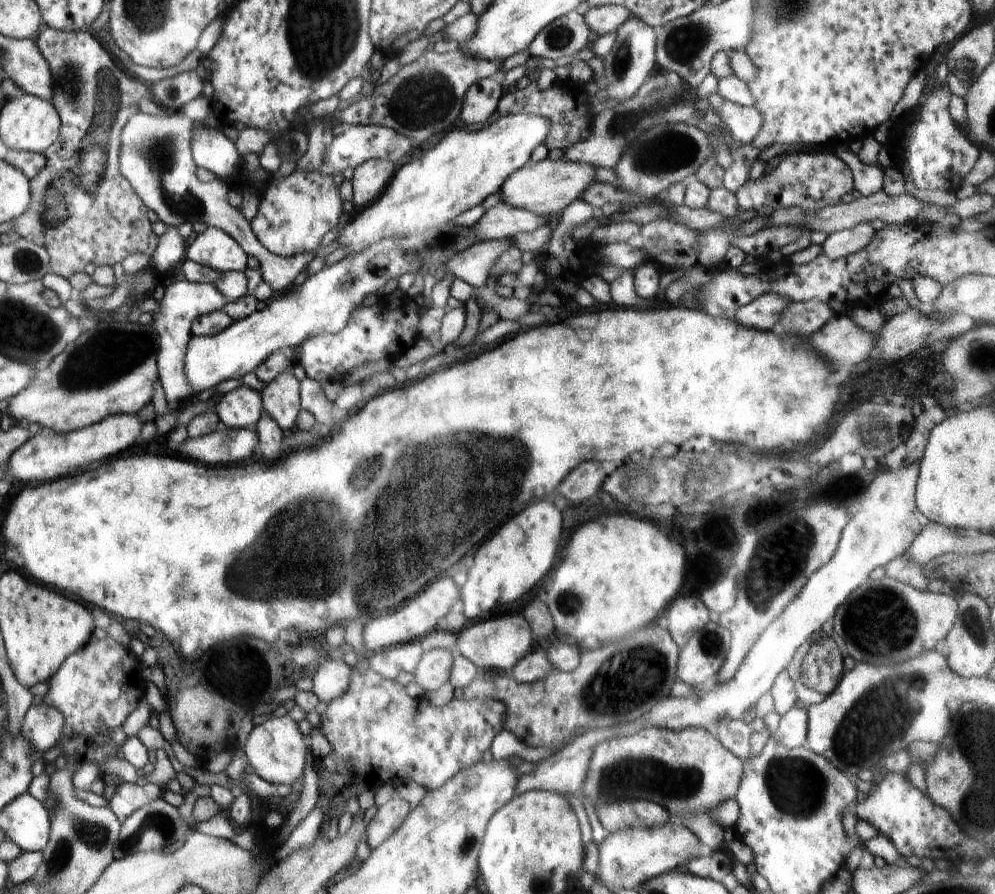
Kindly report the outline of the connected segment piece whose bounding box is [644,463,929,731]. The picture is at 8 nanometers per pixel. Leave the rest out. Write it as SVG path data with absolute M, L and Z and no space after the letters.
M918 463L901 468L896 474L884 472L874 478L862 508L846 524L832 560L808 577L798 596L760 633L735 675L723 685L716 684L713 689L695 688L690 697L668 695L644 714L644 726L671 731L692 727L707 729L722 717L743 719L746 712L754 710L758 699L771 690L775 678L789 667L796 650L821 631L822 624L832 619L838 606L862 582L866 582L872 570L905 554L916 535L929 523L915 503Z

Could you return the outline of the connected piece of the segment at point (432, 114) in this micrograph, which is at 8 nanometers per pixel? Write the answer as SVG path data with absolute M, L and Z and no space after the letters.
M460 49L447 53L436 53L436 51L424 51L422 55L411 64L400 67L397 74L391 77L386 83L375 83L374 91L368 96L360 96L353 100L349 108L344 111L335 111L332 114L341 122L348 122L351 125L380 125L391 128L401 135L408 137L412 142L426 142L434 134L448 130L460 116L463 100L468 88L478 80L486 77L495 77L499 72L500 62L487 61L472 55L463 53Z

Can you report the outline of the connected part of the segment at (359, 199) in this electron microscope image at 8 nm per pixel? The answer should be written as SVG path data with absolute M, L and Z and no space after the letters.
M370 159L354 169L352 178L353 204L355 208L365 207L374 202L387 187L394 174L393 162Z

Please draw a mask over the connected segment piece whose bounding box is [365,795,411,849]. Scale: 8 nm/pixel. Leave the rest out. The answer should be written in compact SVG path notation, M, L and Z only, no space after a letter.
M396 795L385 804L378 806L378 810L365 830L370 849L377 848L388 839L388 836L394 834L406 820L410 810L409 803Z

